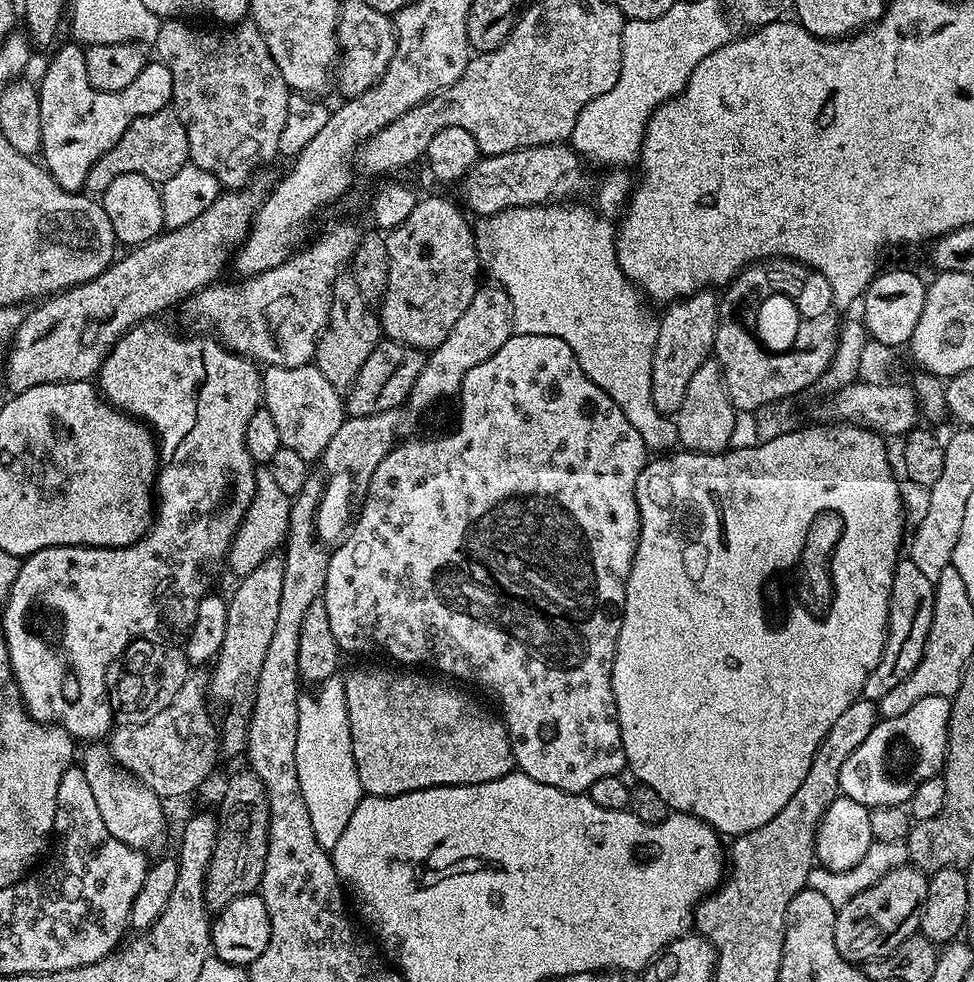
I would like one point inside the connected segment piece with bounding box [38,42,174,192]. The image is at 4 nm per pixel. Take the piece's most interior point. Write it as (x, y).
(79, 124)

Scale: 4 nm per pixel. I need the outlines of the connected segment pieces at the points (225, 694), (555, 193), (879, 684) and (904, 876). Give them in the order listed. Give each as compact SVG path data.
M273 554L266 557L262 566L254 566L250 574L239 577L232 596L227 597L228 613L226 614L226 638L222 638L220 653L214 661L216 669L210 672L210 694L228 704L230 710L222 720L222 748L225 753L236 756L245 751L248 742L248 720L252 717L252 701L256 699L256 683L262 670L262 662L266 658L266 650L270 646L270 638L274 638L274 626L278 622L278 602L282 602L282 574L284 573L284 557Z
M564 142L519 148L497 156L484 156L459 180L459 203L473 217L476 215L476 218L483 218L507 208L535 208L553 202L564 202L569 199L567 196L576 196L583 190L584 167L586 164L580 153Z
M900 558L896 561L892 589L888 599L888 633L884 639L882 658L874 670L866 678L862 696L866 700L879 701L902 682L902 678L910 678L922 658L922 650L926 646L926 638L930 630L930 622L934 616L934 594L936 585L926 578L918 566L910 558Z
M894 866L874 886L862 890L862 894L854 894L850 902L836 909L836 921L834 922L834 944L838 946L838 954L857 966L863 965L866 960L877 960L886 954L890 954L906 938L917 935L920 926L922 906L926 902L926 890L928 889L928 876L919 868L911 866Z

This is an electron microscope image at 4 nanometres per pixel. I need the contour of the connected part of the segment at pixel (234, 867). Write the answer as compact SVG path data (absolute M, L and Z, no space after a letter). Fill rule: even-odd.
M251 770L236 772L228 780L224 793L220 796L220 812L218 834L214 842L214 854L210 858L210 866L206 870L206 886L204 887L204 905L209 913L222 911L234 898L251 896L260 887L260 879L266 866L266 850L268 849L268 799L266 790Z

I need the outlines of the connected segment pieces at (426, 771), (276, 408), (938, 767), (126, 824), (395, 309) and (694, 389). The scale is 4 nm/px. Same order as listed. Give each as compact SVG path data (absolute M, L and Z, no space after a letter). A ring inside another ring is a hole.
M356 668L343 677L354 766L358 766L360 785L367 795L397 796L423 788L494 782L513 771L508 727L499 715L491 716L455 683L431 680L428 676L419 676L416 670L392 668Z
M315 363L293 368L265 367L262 372L262 406L270 410L274 417L274 427L278 430L281 445L295 450L309 462L319 461L323 457L326 446L330 446L330 438L338 434L338 426L342 426L346 419L346 404L341 393L334 386L330 386L330 382L326 382L322 370L318 370Z
M931 696L914 702L914 706L910 706L910 710L906 710L906 714L898 718L881 719L877 722L874 730L870 730L866 742L862 742L862 746L858 746L858 750L854 750L854 754L850 754L850 758L846 758L846 763L842 765L841 793L854 802L866 805L870 810L907 805L914 790L918 790L918 786L926 782L926 778L941 775L944 756L948 752L948 723L951 709L952 701L949 697Z
M92 742L83 749L82 767L86 774L86 782L90 782L90 794L94 794L94 802L98 802L98 814L102 814L102 822L106 822L106 830L131 848L138 848L145 853L153 854L164 844L164 831L168 824L164 821L164 808L161 797L158 797L128 772L124 771L112 759L111 751L103 743Z
M440 196L417 199L410 218L406 218L402 226L391 229L386 236L390 254L390 278L386 282L384 299L378 305L380 327L387 339L397 340L407 348L431 350L446 342L446 334L454 330L454 322L462 318L462 313L466 306L470 306L470 298L474 298L478 287L476 275L481 275L482 265L476 254L476 234L473 225L468 225L469 217L453 204Z
M709 358L694 370L690 386L686 386L686 398L674 413L676 439L681 449L689 452L723 452L733 443L738 413L732 407L732 399L724 388L724 375L715 359Z

